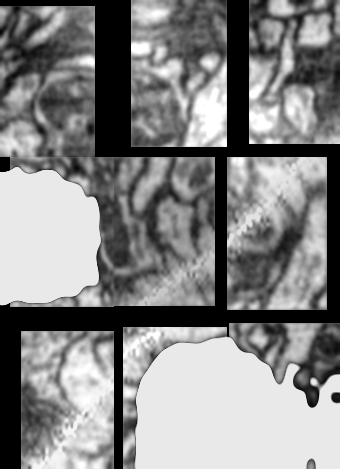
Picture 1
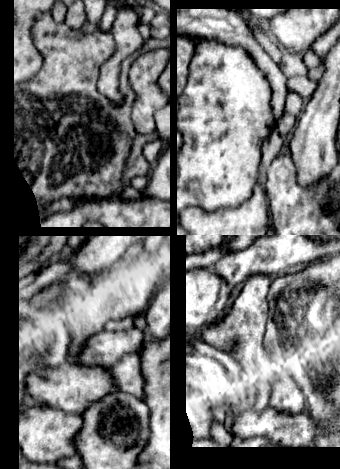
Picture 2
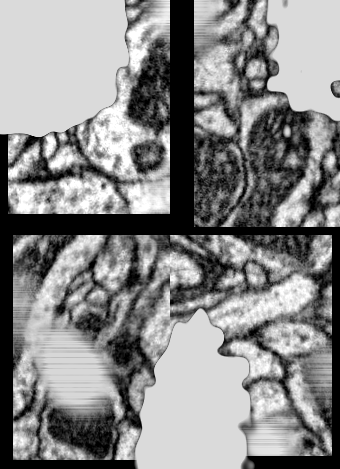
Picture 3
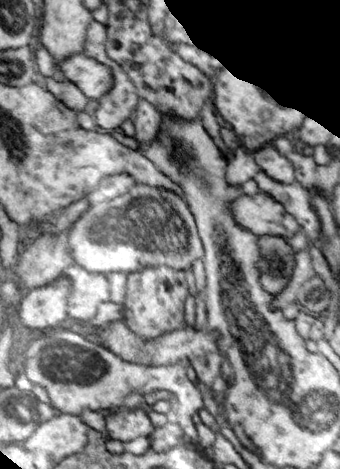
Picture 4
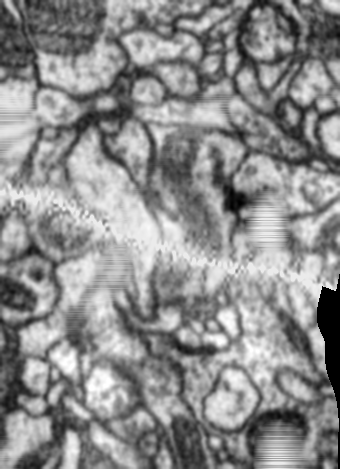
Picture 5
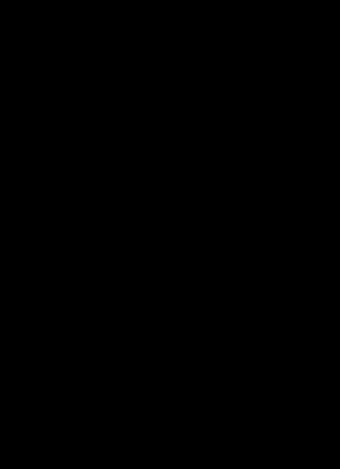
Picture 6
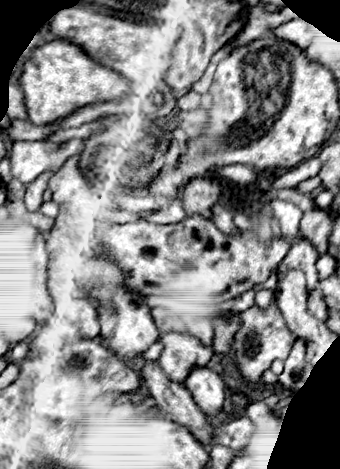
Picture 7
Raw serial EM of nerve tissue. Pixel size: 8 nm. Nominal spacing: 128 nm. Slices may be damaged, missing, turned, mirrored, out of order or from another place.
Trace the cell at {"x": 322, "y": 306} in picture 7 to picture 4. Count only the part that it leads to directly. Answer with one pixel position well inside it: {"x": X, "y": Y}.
{"x": 97, "y": 419}

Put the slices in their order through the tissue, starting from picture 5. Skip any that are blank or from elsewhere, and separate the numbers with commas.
5, 1, 2, 3, 4, 7

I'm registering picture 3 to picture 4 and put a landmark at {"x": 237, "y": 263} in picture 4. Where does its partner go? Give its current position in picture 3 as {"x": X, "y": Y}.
{"x": 49, "y": 257}

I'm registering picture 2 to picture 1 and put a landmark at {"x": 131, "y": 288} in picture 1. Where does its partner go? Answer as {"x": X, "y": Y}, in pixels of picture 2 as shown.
{"x": 187, "y": 31}

